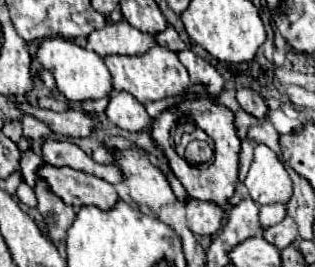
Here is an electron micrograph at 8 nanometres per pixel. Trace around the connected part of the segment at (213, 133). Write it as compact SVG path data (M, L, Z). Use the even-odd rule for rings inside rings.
M208 96L206 98L194 98L194 100L182 100L180 104L176 104L174 108L164 110L152 124L150 128L150 138L154 140L154 144L164 150L164 156L168 160L168 166L174 170L174 174L178 176L178 180L182 182L182 186L186 188L190 198L196 200L208 200L208 202L216 202L218 206L224 206L226 200L234 194L236 182L238 182L238 150L240 150L240 138L236 136L236 128L234 128L234 112L226 106L220 106L216 102L216 98ZM180 116L190 116L198 128L206 130L206 134L214 140L214 160L206 164L198 164L198 166L188 166L188 162L184 158L180 158L178 154L174 154L172 148L172 138L170 138L170 128L178 122Z

